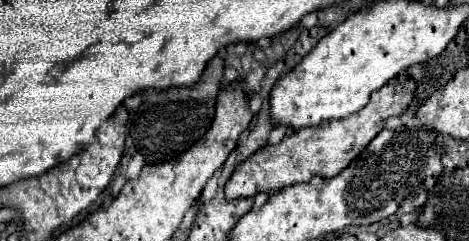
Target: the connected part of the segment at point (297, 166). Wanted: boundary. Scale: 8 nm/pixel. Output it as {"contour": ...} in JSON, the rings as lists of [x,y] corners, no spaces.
{"contour":[[[398,75],[382,89],[372,93],[370,103],[348,119],[336,119],[336,123],[324,123],[324,127],[308,127],[308,131],[294,131],[286,135],[278,145],[266,145],[258,149],[250,159],[236,167],[226,183],[226,197],[252,197],[262,191],[280,191],[294,183],[308,183],[314,175],[334,177],[384,129],[388,117],[402,115],[412,103],[416,93],[416,81],[408,75]]]}

